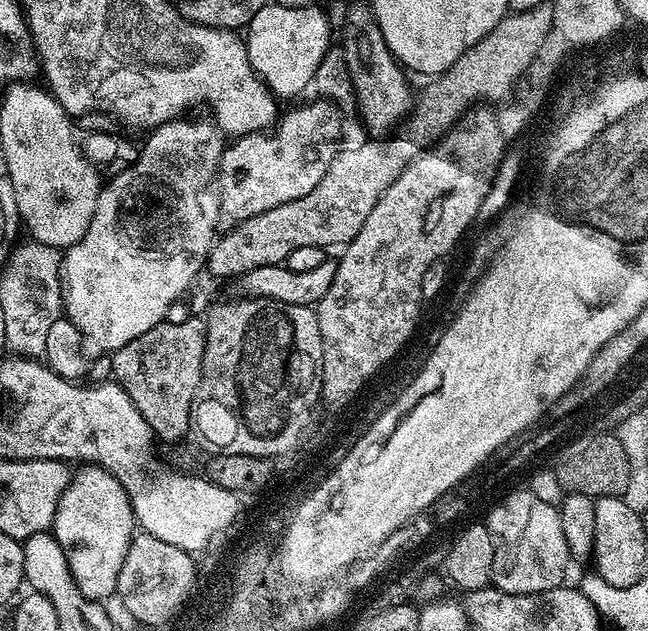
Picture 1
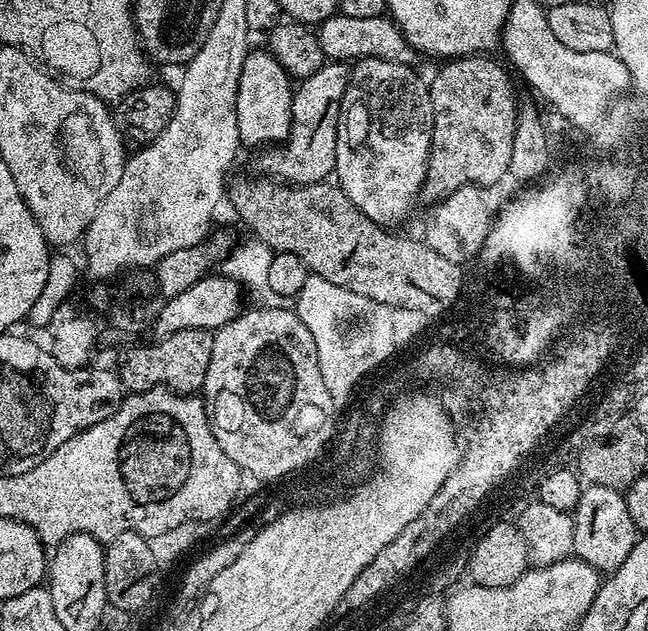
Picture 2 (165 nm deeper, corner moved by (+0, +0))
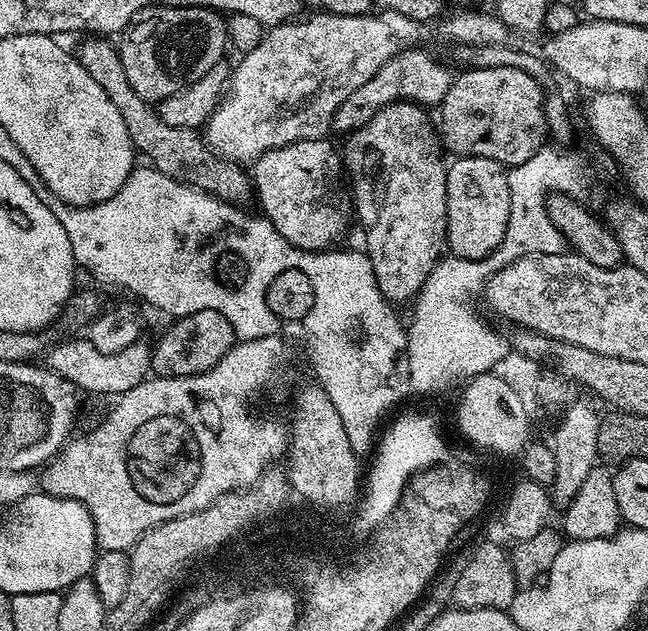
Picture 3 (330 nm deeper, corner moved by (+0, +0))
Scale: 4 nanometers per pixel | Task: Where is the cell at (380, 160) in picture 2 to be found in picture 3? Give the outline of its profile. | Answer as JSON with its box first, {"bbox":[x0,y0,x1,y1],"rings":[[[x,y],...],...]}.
{"bbox":[342,100,448,306],"rings":[[[395,100],[351,133],[344,148],[342,144],[354,212],[364,227],[363,247],[382,294],[396,306],[417,295],[446,248],[448,164],[437,125],[428,112],[411,100]]]}

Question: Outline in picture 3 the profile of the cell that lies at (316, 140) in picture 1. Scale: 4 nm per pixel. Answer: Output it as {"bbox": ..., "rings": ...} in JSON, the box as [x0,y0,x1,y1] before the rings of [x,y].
{"bbox":[331,46,454,134],"rings":[[[420,46],[401,50],[382,65],[374,78],[370,78],[370,82],[358,86],[358,90],[354,90],[354,94],[350,94],[350,98],[338,106],[332,119],[331,131],[351,134],[370,122],[370,118],[382,110],[382,106],[393,104],[395,100],[411,100],[421,106],[438,106],[446,98],[446,90],[450,90],[453,79],[454,72],[442,61],[435,60],[430,53],[423,52]]]}

